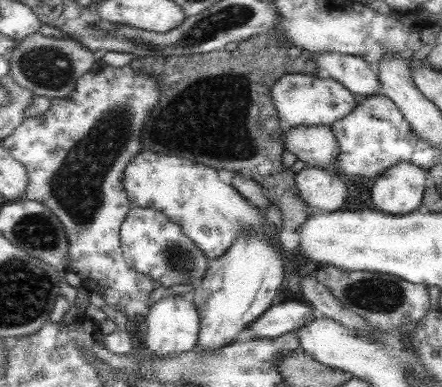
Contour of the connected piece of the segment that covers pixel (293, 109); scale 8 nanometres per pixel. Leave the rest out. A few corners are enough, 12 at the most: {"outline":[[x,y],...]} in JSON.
{"outline":[[283,75],[269,91],[283,131],[355,109],[335,79]]}

